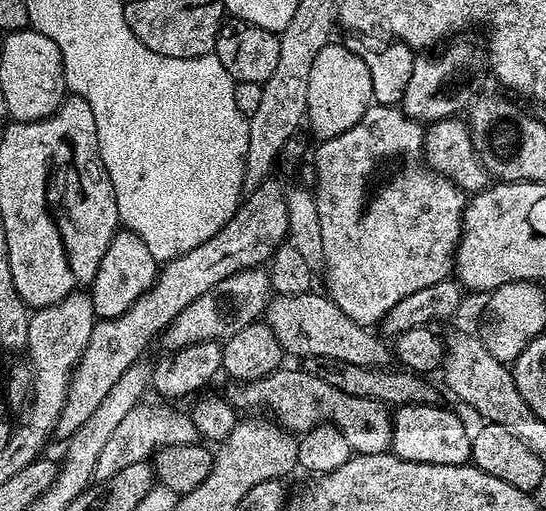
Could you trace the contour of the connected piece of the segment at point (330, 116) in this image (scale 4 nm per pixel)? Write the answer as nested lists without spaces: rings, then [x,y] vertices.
[[[338,41],[328,42],[318,51],[310,69],[309,90],[307,92],[308,128],[319,142],[342,134],[354,127],[362,115],[373,104],[373,84],[368,66],[357,53]]]

